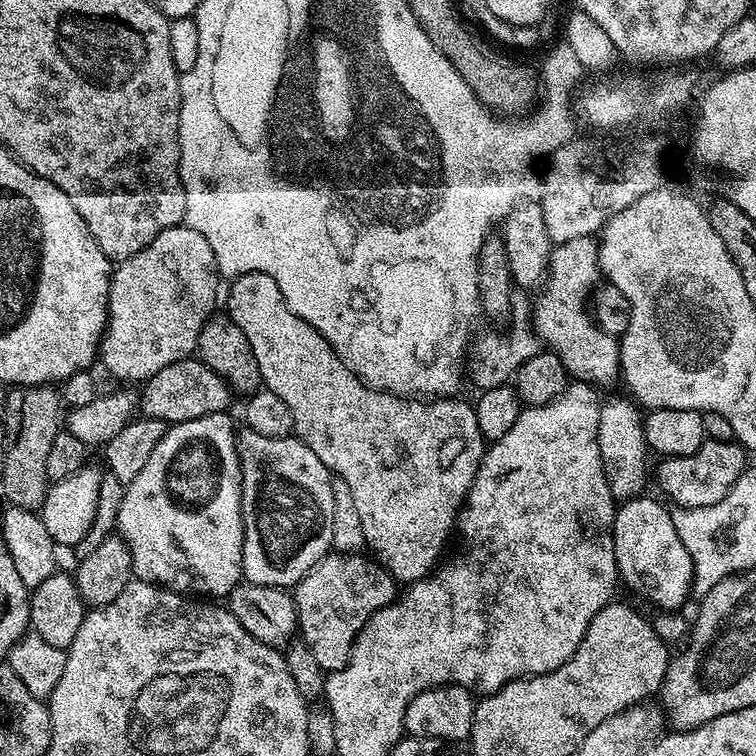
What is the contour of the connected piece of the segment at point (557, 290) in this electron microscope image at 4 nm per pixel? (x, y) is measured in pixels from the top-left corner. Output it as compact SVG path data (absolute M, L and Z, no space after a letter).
M592 236L575 238L553 247L548 274L532 308L532 328L543 347L562 360L573 381L605 390L621 379L620 345L592 319L590 301L601 283L600 246Z

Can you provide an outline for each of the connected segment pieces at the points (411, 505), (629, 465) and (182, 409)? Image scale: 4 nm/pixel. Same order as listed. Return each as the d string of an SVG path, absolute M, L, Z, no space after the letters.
M251 272L235 277L231 284L232 289L228 292L226 314L242 329L242 334L246 334L246 339L250 341L250 350L254 350L254 359L258 361L263 387L267 391L278 394L278 398L282 398L282 402L286 402L286 410L290 410L292 415L295 435L303 440L306 446L310 446L310 450L314 450L314 454L318 454L318 458L322 458L322 462L335 479L346 482L346 486L350 486L350 495L354 497L354 506L358 509L358 522L362 526L367 551L392 575L392 579L401 585L407 586L413 584L415 580L424 580L431 576L437 565L441 563L442 557L440 555L444 552L444 543L451 536L453 539L460 510L464 507L470 486L478 474L480 461L484 459L486 441L482 430L478 430L475 407L471 403L463 404L460 398L436 398L431 402L425 402L420 398L396 396L392 392L377 392L376 389L370 388L360 381L344 365L342 358L338 358L335 348L330 346L330 342L326 342L326 338L322 338L322 334L318 334L318 330L314 330L314 326L310 326L310 322L298 318L298 314L294 314L294 310L290 310L290 306L286 306L286 298L282 298L282 290L278 290L274 278L261 272Z
M616 396L613 400L605 399L601 403L600 413L598 414L598 446L600 447L600 457L602 458L604 473L612 491L612 499L617 502L623 502L641 495L645 491L644 479L647 476L649 479L650 476L650 464L648 468L650 449L646 442L646 434L644 433L644 416L641 409L631 399L625 398L623 400L622 397Z
M194 356L163 367L158 374L145 381L143 388L138 400L141 415L153 417L170 426L206 414L227 411L232 398L232 391L224 379Z

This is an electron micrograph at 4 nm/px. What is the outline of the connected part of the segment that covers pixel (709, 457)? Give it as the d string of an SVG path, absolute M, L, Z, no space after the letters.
M709 440L705 442L701 448L694 450L694 454L686 454L685 456L665 456L659 461L660 465L655 465L654 480L656 476L656 484L669 496L671 502L677 508L697 508L698 506L714 506L714 502L722 502L722 498L726 498L726 494L730 494L730 490L738 482L738 478L744 473L744 469L749 467L750 456L743 444L733 442L732 440Z

